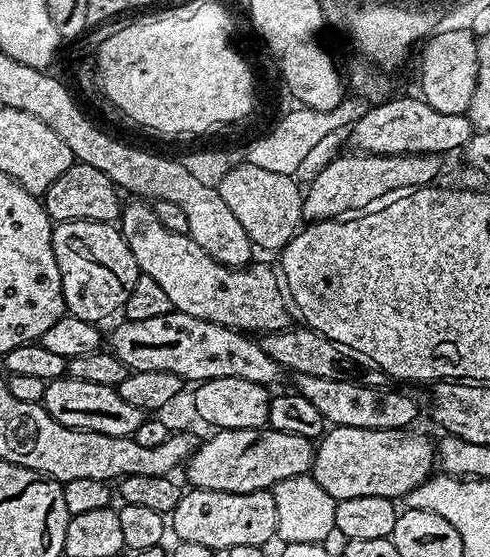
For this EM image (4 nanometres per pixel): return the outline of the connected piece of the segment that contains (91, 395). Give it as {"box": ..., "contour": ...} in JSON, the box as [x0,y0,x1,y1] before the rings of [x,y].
{"box":[42,377,145,437],"contour":[[[70,377],[50,380],[43,394],[42,405],[53,421],[71,430],[109,434],[111,437],[134,436],[137,425],[141,425],[145,418],[144,411],[129,405],[129,401],[121,397],[118,389],[93,385],[93,381],[77,381]]]}

